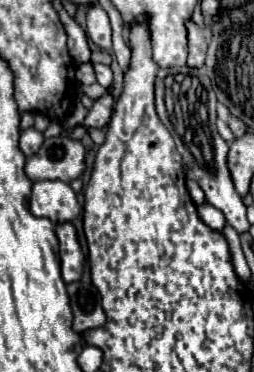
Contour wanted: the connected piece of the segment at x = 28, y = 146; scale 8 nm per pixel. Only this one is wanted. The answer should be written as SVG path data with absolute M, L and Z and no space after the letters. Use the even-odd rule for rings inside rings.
M29 128L29 130L23 130L23 132L21 132L21 136L19 136L19 148L21 148L21 152L23 152L25 156L33 156L33 154L41 148L43 140L45 140L45 138L43 138L41 132Z

